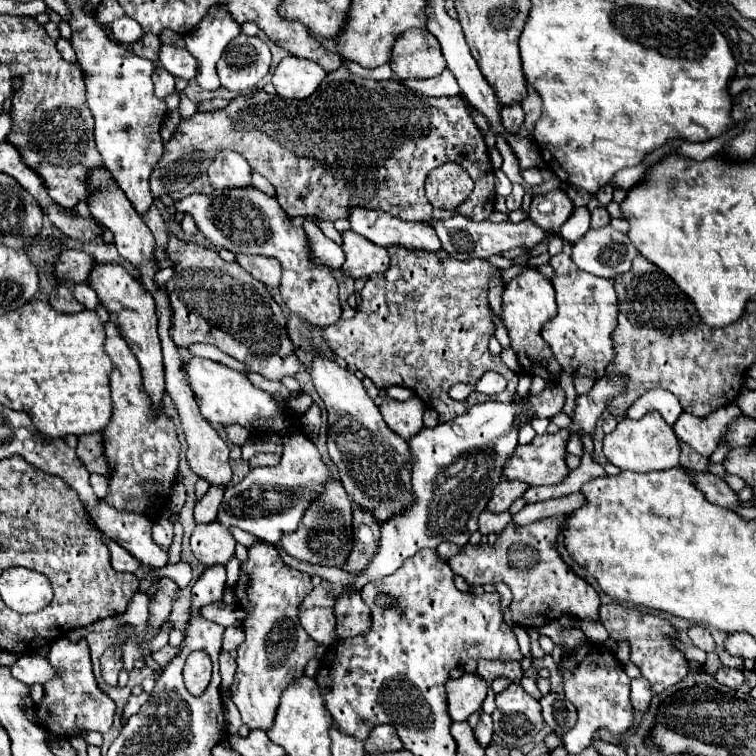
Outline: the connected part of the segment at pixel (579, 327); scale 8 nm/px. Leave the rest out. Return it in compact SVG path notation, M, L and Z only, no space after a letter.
M564 241L562 253L550 257L550 265L556 273L552 285L556 289L558 313L542 327L542 337L552 347L564 373L570 377L588 377L596 381L606 375L606 367L614 361L612 331L616 327L618 299L614 281L578 269L570 259L570 251L572 243Z

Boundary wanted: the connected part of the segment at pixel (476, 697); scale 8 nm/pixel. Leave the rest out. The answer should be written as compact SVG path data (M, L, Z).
M464 673L458 679L446 681L448 715L452 721L466 721L472 713L482 707L488 685L478 675Z

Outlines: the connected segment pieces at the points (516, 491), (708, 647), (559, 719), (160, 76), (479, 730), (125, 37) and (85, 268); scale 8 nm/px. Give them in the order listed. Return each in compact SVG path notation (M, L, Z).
M502 479L502 483L498 483L498 487L492 491L492 499L486 505L486 511L494 511L494 513L502 513L506 511L528 487L520 481L506 481Z
M694 627L694 629L690 629L690 631L688 631L688 635L690 635L692 643L694 643L696 647L700 647L702 651L706 651L706 653L712 653L712 651L716 649L716 645L714 645L714 639L712 639L712 635L710 635L710 631L708 631L708 629Z
M550 691L540 699L544 721L552 727L556 735L564 735L576 725L576 707L562 693Z
M164 67L156 69L152 77L154 77L154 93L158 95L158 99L164 101L170 93L174 93L174 77Z
M480 713L480 723L474 729L474 735L482 743L482 747L486 747L492 741L492 733L494 733L492 731L492 717L488 713Z
M120 17L112 23L112 31L116 35L116 39L124 41L124 43L140 43L144 33L142 33L142 27L138 25L138 21L132 21L130 17Z
M66 249L56 257L56 261L52 265L54 279L58 283L62 283L62 281L82 283L82 281L86 281L86 275L94 263L96 263L96 259L84 251Z

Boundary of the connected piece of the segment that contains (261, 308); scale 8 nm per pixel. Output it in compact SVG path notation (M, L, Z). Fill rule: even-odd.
M172 235L168 239L166 253L174 269L172 279L166 283L166 291L170 293L170 307L174 315L174 327L170 327L170 335L178 347L186 347L196 341L210 343L220 351L224 351L226 355L248 365L252 371L272 381L282 381L284 377L294 377L298 373L300 361L294 353L294 345L286 331L286 317L264 283L250 277L238 263L222 261L216 249L194 241L182 241Z

